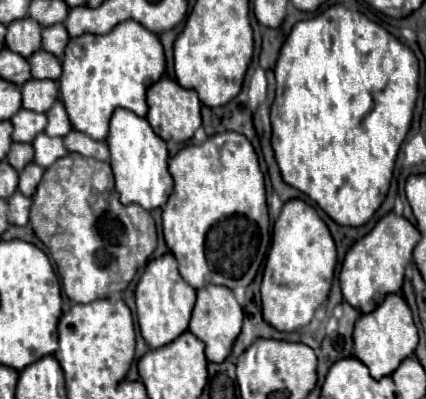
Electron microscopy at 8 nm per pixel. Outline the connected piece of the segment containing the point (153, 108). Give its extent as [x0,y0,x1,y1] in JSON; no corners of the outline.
[146,79,202,143]

